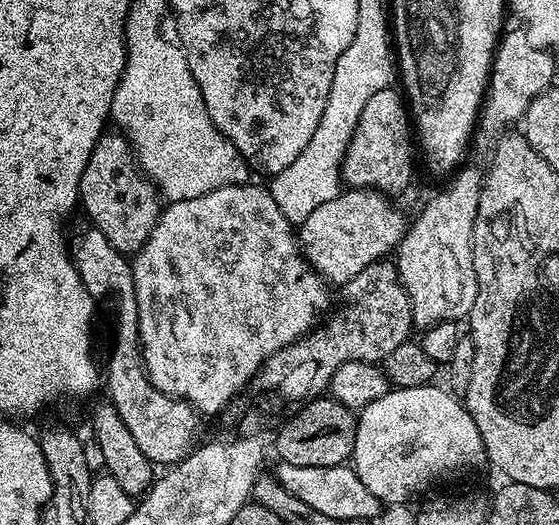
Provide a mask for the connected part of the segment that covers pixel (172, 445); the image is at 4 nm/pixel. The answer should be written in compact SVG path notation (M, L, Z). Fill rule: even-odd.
M84 224L74 232L73 238L68 239L67 245L71 251L71 257L75 268L79 272L79 280L91 292L93 301L97 303L100 313L109 317L109 322L113 325L113 347L109 350L109 363L103 366L103 390L107 393L107 400L119 412L123 419L123 424L127 424L131 436L135 436L135 444L143 451L143 456L147 460L161 468L168 468L174 462L181 462L190 450L198 445L197 433L201 430L202 415L194 410L193 405L183 401L181 398L172 398L163 392L156 390L151 384L149 375L145 372L145 363L141 361L141 347L137 341L137 325L139 324L139 312L135 304L135 280L133 279L133 267L130 259L124 254L120 254L112 244L99 232L99 228L92 224Z

